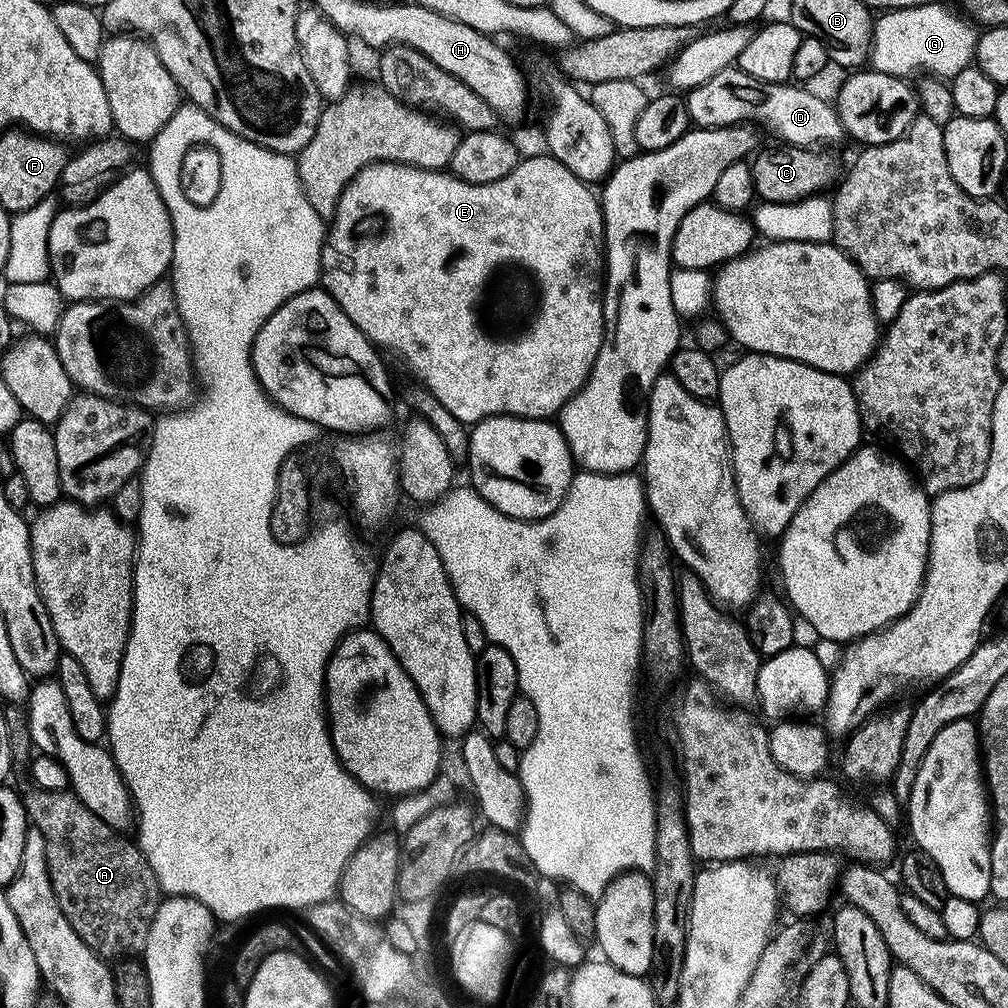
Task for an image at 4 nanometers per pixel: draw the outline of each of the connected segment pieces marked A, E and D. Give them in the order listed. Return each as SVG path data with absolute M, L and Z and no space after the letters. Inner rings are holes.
M37 788L31 791L25 793L24 808L27 810L29 823L44 836L45 857L52 879L52 889L70 926L74 926L74 930L82 938L82 942L86 942L86 946L93 948L106 961L115 962L119 956L143 953L150 922L162 903L162 889L139 845L133 839L130 841L118 834L113 825L98 818L74 792L67 789Z
M543 154L544 156L532 156L521 159L520 165L514 170L510 170L510 174L506 174L506 178L498 178L494 182L486 182L485 184L471 184L470 182L462 182L451 171L437 170L435 168L415 168L409 164L395 164L394 162L382 162L381 164L367 164L355 178L346 186L346 190L342 190L340 200L336 203L336 214L330 221L330 244L337 248L340 252L348 255L348 264L352 269L345 276L340 276L337 280L332 280L326 284L326 291L332 295L338 302L338 306L346 314L346 318L350 318L350 322L354 322L354 326L358 326L358 330L362 330L362 334L367 336L373 344L381 349L389 348L392 352L397 352L402 359L408 363L408 368L421 380L423 387L430 393L434 394L434 398L438 398L438 402L442 402L442 406L446 406L446 410L450 410L450 414L454 414L454 418L458 418L466 426L471 426L477 420L484 420L488 416L529 416L531 420L542 420L552 418L559 413L564 407L564 403L571 396L579 392L580 387L588 380L590 370L594 366L594 362L598 358L598 350L602 346L602 338L604 337L604 306L601 300L601 293L604 290L604 212L600 208L600 201L597 193L593 191L589 185L583 180L578 179L574 174L570 174L570 170L566 170L566 166L562 166L562 162L558 162L551 154ZM367 216L381 216L384 219L384 229L377 236L368 236L365 240L360 240L360 236L356 231L360 228L360 223Z
M731 66L687 93L689 119L701 128L728 127L737 123L764 126L780 136L783 143L796 147L834 146L832 144L845 139L846 133L835 107L804 88L807 87L790 82L764 83Z

